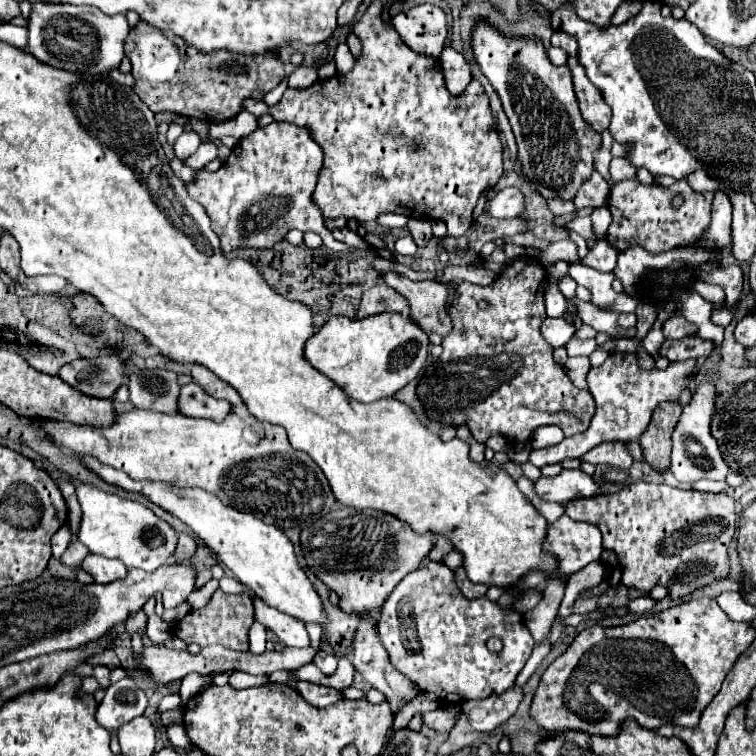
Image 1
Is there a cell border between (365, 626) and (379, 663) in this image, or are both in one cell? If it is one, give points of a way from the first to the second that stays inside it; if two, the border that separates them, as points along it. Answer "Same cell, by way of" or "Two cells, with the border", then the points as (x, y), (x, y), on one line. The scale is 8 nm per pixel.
Same cell, by way of (376, 645)

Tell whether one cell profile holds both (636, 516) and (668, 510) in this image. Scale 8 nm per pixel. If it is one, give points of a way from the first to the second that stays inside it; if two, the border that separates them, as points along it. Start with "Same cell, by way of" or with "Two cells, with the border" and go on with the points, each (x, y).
Same cell, by way of (652, 510)

